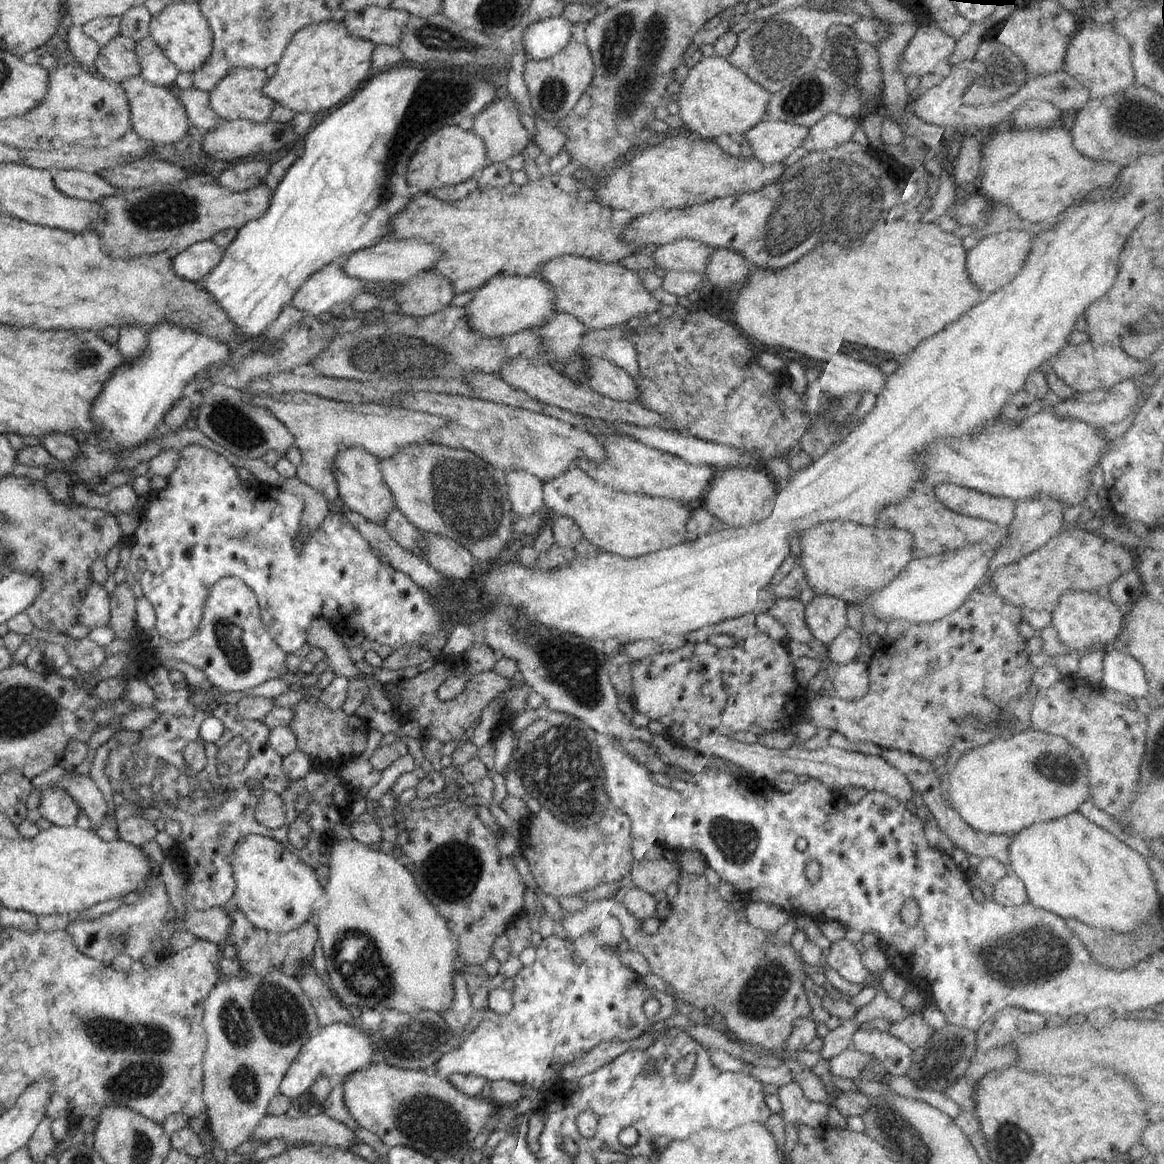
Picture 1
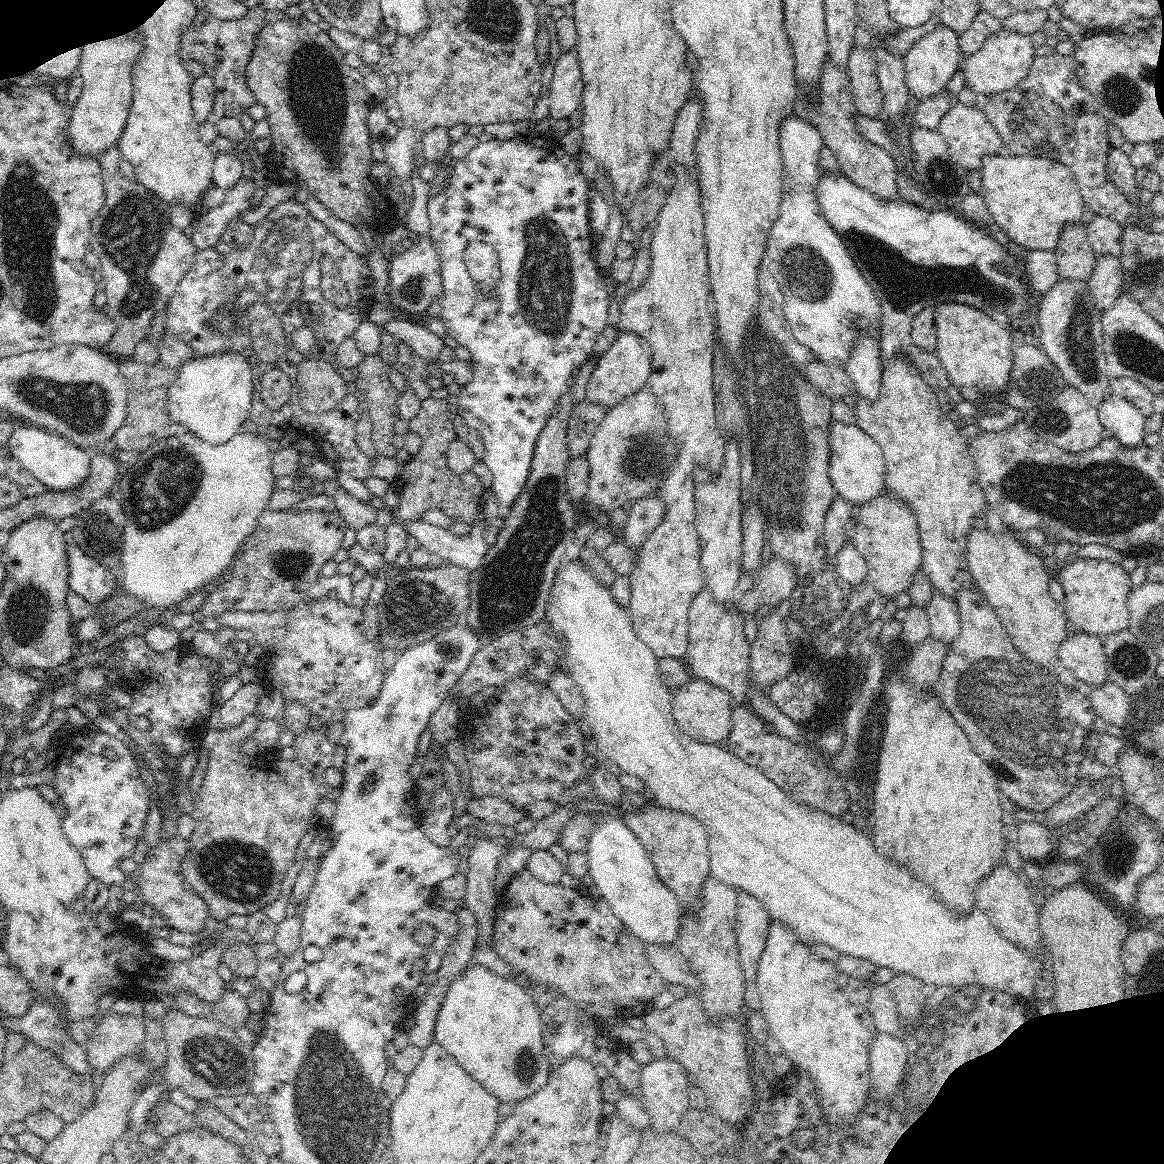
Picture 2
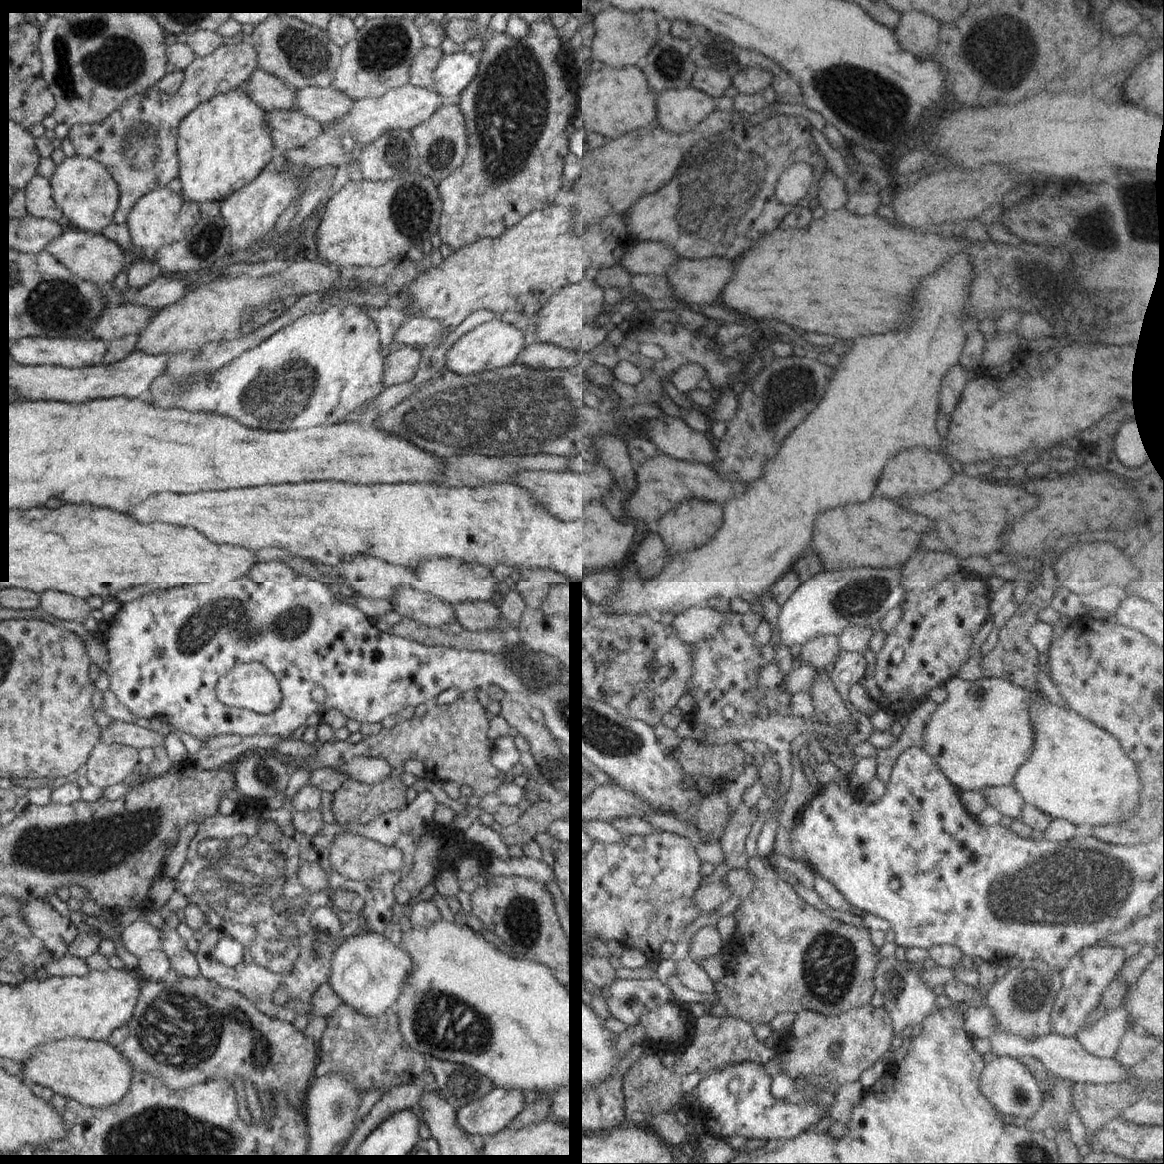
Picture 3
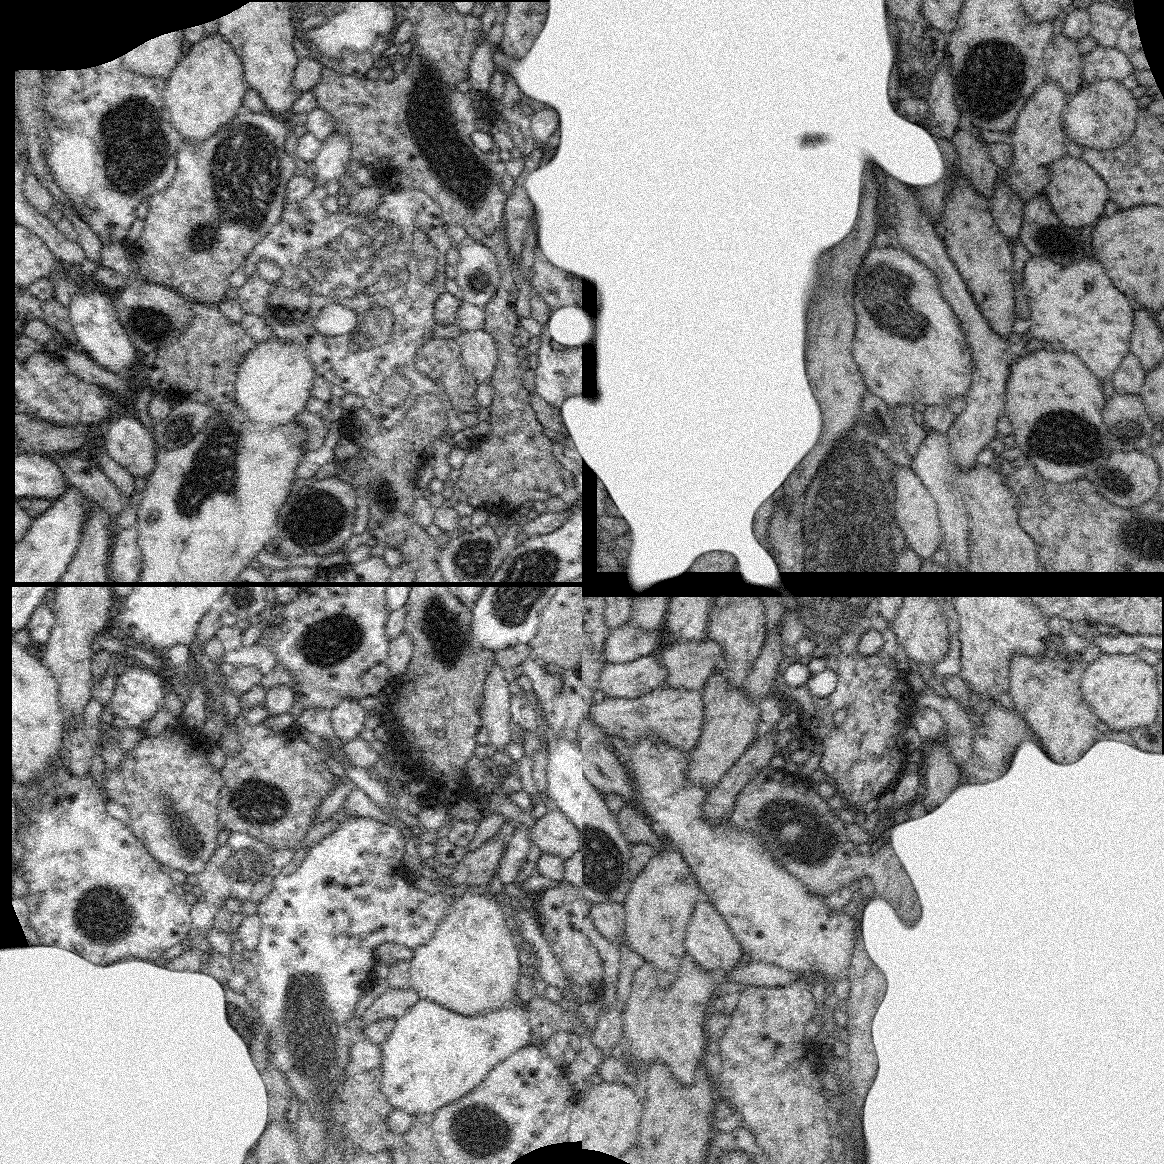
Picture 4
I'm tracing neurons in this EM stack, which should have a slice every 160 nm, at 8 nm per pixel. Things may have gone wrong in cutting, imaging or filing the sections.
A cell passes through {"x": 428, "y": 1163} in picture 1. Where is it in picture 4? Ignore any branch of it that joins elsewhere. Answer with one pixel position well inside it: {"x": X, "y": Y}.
{"x": 31, "y": 475}

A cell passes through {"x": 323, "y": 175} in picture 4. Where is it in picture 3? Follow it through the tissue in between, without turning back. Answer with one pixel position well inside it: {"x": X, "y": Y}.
{"x": 140, "y": 939}

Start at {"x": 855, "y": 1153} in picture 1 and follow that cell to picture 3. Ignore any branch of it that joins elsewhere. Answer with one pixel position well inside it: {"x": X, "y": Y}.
{"x": 1007, "y": 1083}

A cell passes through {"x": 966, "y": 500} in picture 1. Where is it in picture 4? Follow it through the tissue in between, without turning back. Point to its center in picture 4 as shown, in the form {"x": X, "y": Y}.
{"x": 708, "y": 941}

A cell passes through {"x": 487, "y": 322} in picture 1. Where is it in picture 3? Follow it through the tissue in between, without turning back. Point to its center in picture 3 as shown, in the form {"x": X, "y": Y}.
{"x": 494, "y": 344}

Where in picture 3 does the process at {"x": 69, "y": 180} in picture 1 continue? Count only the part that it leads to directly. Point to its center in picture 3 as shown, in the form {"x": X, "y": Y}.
{"x": 39, "y": 351}

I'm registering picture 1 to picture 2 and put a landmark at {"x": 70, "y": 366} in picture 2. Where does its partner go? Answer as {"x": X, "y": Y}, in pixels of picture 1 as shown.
{"x": 225, "y": 1024}

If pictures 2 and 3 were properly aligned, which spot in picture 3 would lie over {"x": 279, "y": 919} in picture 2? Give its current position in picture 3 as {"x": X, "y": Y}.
{"x": 886, "y": 932}

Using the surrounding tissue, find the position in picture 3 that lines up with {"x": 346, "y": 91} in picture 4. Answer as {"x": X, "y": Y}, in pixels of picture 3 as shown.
{"x": 99, "y": 931}

